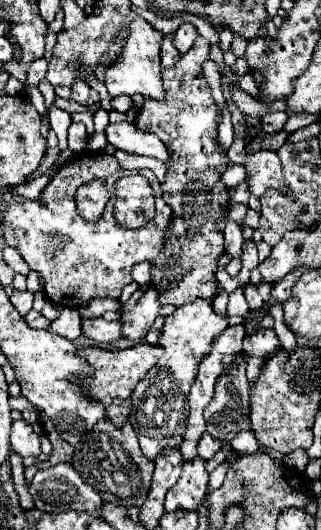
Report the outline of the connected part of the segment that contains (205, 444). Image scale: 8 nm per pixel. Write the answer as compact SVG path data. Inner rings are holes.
M204 434L198 442L198 456L202 456L204 460L212 458L218 450L222 448L222 442L218 442L218 438L210 436L210 434Z

